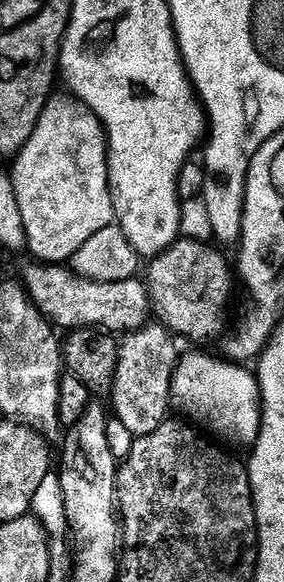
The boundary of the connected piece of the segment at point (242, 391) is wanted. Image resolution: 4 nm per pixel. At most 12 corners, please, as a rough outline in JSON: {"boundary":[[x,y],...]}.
{"boundary":[[184,355],[169,397],[202,431],[252,448],[261,389],[252,369]]}

